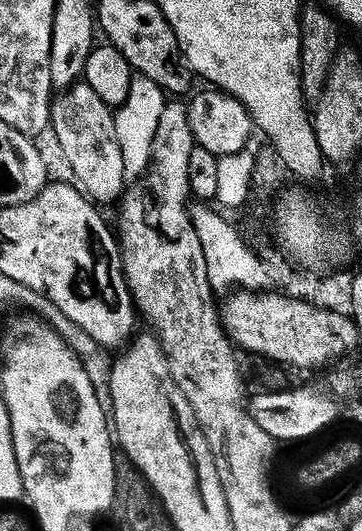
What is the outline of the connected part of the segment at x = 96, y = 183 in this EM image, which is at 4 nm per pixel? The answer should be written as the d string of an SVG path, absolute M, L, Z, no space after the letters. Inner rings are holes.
M77 81L53 97L50 134L56 137L73 176L77 178L75 181L93 203L115 203L125 193L126 171L114 128L113 107L107 106L102 96L98 96L98 92L94 92L94 88L90 88L86 81Z

